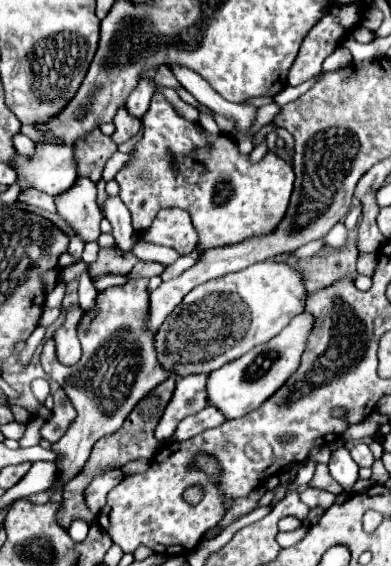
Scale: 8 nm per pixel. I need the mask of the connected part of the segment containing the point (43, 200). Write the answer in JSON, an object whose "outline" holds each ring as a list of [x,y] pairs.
{"outline":[[[30,188],[20,193],[18,200],[40,209],[56,212],[56,205],[52,196]]]}

